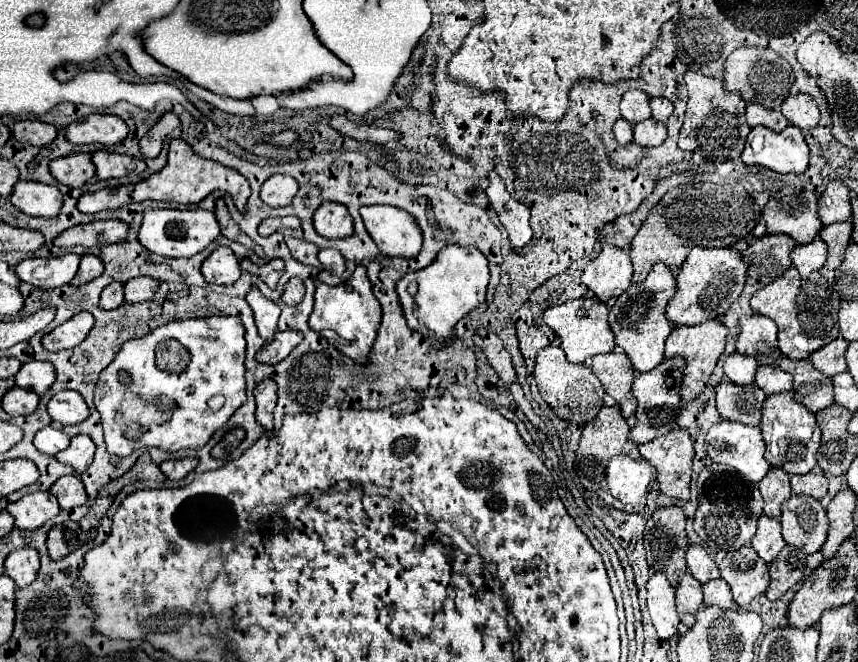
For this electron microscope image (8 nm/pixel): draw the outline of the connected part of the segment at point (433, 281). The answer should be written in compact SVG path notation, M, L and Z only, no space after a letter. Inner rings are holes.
M445 246L437 258L421 270L409 272L399 284L397 284L397 296L401 302L403 316L407 320L407 326L421 336L433 338L437 342L447 342L453 336L453 326L457 320L467 316L473 308L477 308L485 300L485 290L489 282L489 266L487 258L475 248L475 246ZM415 280L419 284L415 296L407 296L407 282Z

